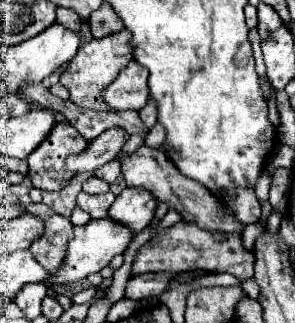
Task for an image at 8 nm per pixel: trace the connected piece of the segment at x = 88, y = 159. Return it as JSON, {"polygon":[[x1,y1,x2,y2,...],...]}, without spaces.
{"polygon":[[110,128,106,132,102,132,96,140,92,140,88,144,88,150,82,152,80,156,70,156,66,160,68,168,76,170,76,172,84,172,84,170,96,170,102,164,114,160,118,156,118,152,122,150,122,146,128,142,130,134,124,128]]}

